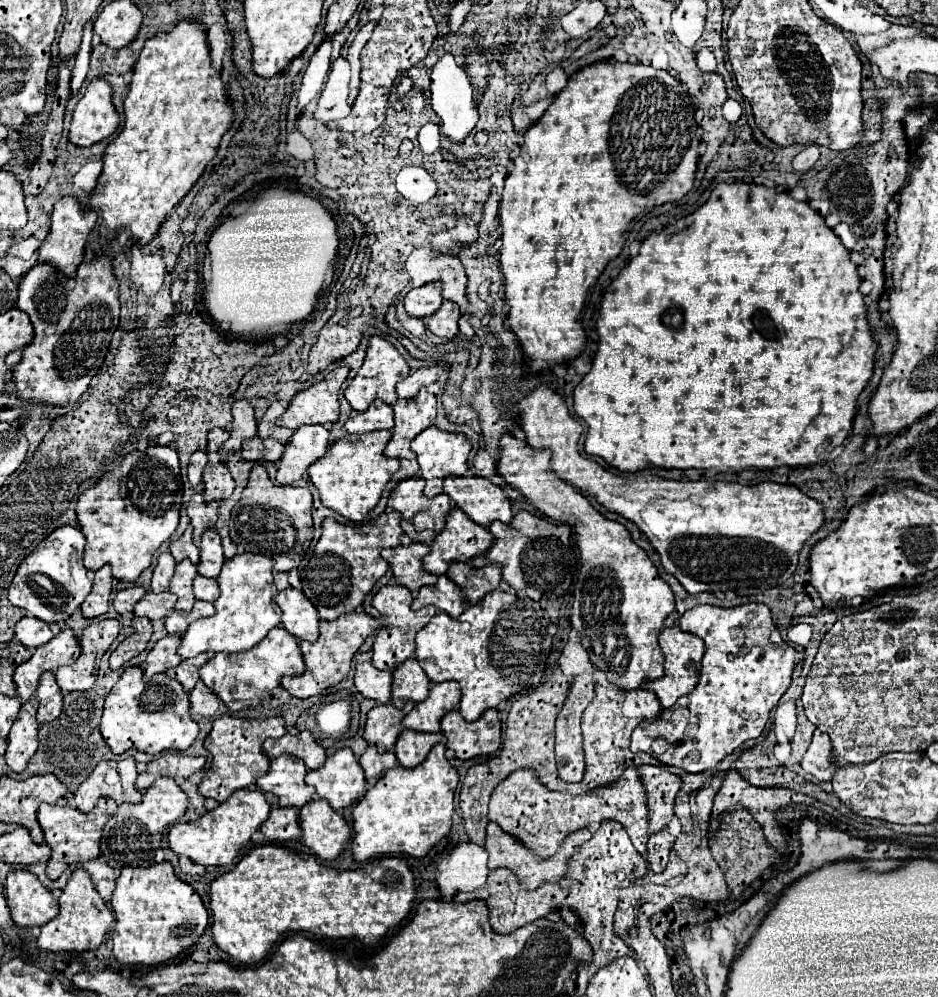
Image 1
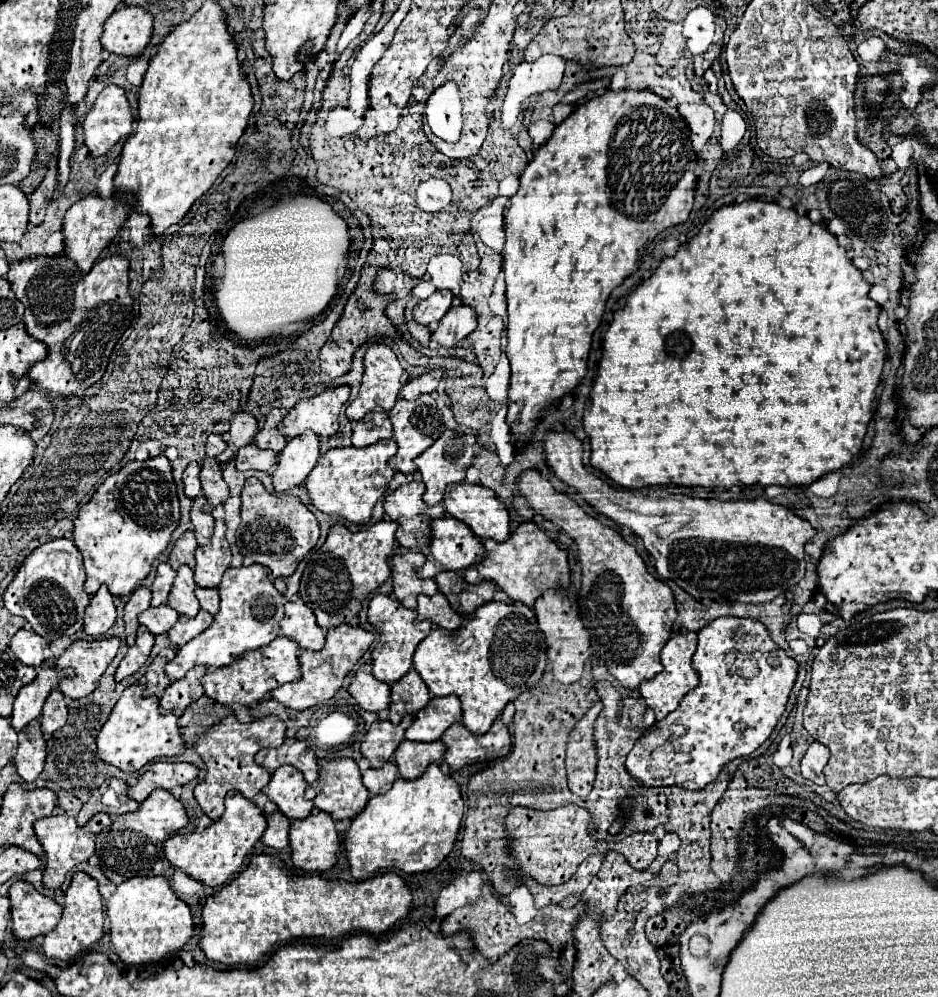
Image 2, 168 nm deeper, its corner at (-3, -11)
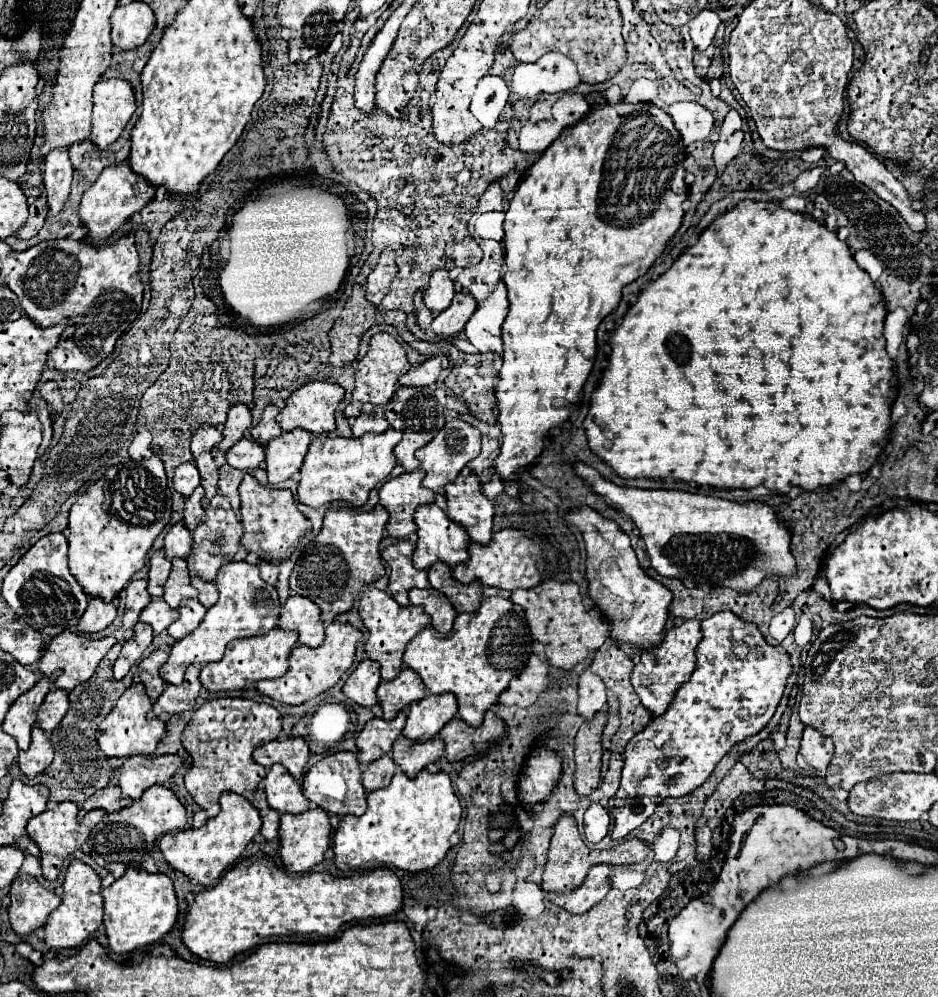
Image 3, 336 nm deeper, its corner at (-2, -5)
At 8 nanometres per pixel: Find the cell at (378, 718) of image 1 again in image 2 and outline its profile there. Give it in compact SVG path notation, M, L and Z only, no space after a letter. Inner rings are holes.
M388 719L374 721L362 741L362 755L370 761L372 767L380 767L394 755L396 747L404 741L404 729L400 725L392 725Z

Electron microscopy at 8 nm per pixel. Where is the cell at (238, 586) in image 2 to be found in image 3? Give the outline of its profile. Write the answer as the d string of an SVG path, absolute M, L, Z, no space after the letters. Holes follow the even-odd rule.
M247 561L227 563L219 569L215 585L219 591L219 601L211 609L207 609L205 619L193 633L189 633L171 647L169 659L161 665L159 675L165 683L181 685L183 673L189 665L205 665L211 661L221 661L225 647L233 639L263 635L275 627L281 611L277 589L259 577L257 565L249 565Z

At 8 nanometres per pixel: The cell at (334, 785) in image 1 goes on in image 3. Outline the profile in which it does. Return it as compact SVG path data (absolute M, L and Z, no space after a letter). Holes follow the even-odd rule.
M333 753L311 765L303 779L303 795L331 815L363 815L365 787L361 785L361 765L355 753Z

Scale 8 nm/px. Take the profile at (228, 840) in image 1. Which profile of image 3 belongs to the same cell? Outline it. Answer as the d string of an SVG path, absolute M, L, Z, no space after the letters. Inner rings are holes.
M229 791L229 793L221 795L221 811L217 817L209 819L199 829L185 829L185 831L163 835L159 841L159 849L165 857L165 861L173 869L185 873L189 879L197 881L199 885L209 887L231 865L237 863L237 859L241 857L247 843L259 833L259 827L261 827L259 811L255 811L255 807L245 797Z

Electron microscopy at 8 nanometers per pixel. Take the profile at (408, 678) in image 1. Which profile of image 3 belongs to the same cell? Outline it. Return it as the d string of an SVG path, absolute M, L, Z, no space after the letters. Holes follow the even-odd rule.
M403 669L393 681L379 683L377 697L383 709L383 719L391 721L401 709L425 697L425 685L411 669Z

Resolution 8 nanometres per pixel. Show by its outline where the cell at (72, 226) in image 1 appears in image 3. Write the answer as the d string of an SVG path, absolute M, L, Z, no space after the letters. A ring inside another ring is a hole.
M129 161L113 163L103 169L99 179L85 191L83 201L79 205L79 217L83 225L89 229L87 241L101 241L109 237L115 229L119 229L133 213L141 211L153 197L157 187L147 183L147 179L141 179L137 173L131 171Z

